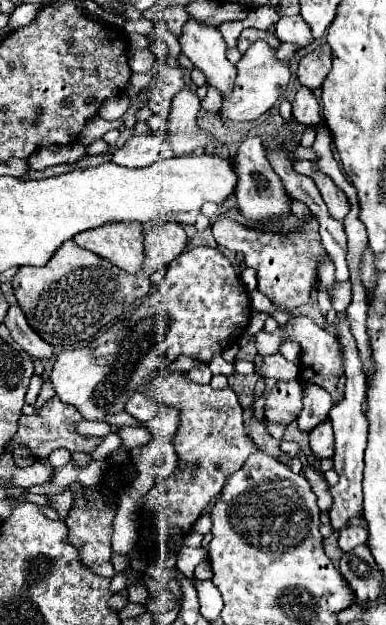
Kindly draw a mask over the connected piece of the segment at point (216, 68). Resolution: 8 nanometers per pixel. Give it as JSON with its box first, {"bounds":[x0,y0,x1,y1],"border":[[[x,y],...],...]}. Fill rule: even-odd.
{"bounds":[180,20,236,96],"border":[[[188,20],[180,36],[182,54],[186,54],[196,68],[200,68],[208,80],[208,86],[216,88],[222,96],[234,88],[236,66],[226,58],[226,42],[218,28],[202,26],[196,20]]]}

